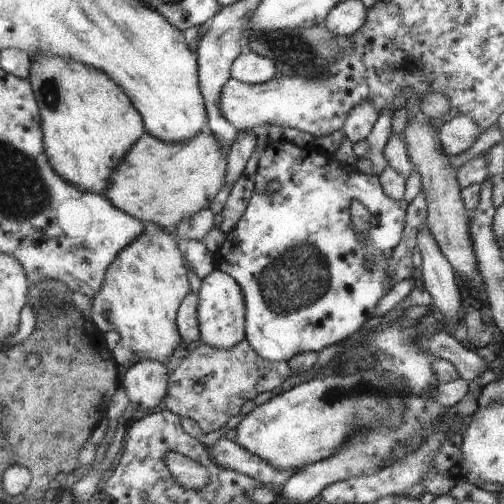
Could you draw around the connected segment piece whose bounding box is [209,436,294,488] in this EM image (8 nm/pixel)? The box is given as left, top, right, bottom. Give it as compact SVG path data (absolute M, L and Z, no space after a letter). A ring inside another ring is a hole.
M226 436L212 444L209 450L214 460L223 469L229 468L240 474L252 476L265 486L280 488L294 472L293 470L282 472L282 470L272 468L272 465L264 462L263 458L258 458L256 454L248 452L247 448L242 448L240 444L232 442Z

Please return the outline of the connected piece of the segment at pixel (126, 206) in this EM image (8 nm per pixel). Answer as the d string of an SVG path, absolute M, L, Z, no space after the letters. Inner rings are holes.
M210 124L192 142L166 142L147 133L116 168L112 184L104 194L116 208L130 216L170 230L212 206L216 196L227 186L228 170L229 156Z

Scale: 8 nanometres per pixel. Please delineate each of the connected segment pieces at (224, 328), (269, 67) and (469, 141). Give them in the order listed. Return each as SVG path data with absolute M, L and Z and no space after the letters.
M216 269L200 289L200 324L203 342L218 348L218 350L232 350L236 344L246 339L246 297L238 281L223 270Z
M242 51L232 62L232 78L248 84L264 84L275 78L275 62L253 52Z
M457 115L438 128L444 154L458 156L468 150L480 136L480 125L470 116Z

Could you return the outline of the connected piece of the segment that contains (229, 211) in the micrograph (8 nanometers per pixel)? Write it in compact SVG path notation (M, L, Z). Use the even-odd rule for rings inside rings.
M244 175L242 178L238 178L234 188L231 188L228 199L221 211L223 221L220 229L222 232L229 234L238 224L238 220L242 218L242 214L248 206L248 201L254 194L255 181L253 178L254 176Z

